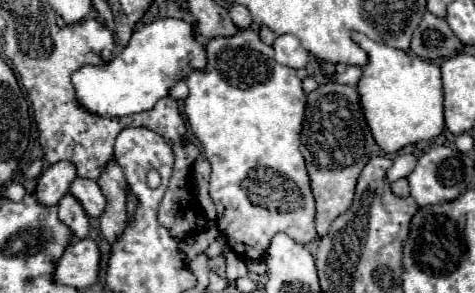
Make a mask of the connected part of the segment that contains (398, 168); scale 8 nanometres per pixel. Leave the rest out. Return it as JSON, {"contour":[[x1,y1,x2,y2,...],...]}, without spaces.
{"contour":[[399,155,387,171,387,181,393,183,401,177,407,177,413,171,413,167,415,167,415,157,413,155]]}

